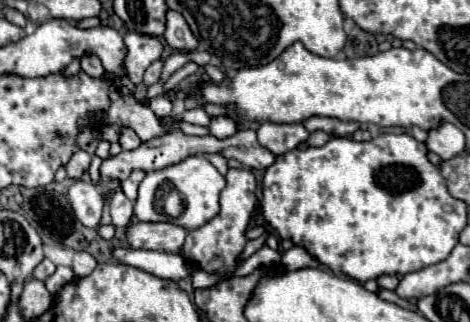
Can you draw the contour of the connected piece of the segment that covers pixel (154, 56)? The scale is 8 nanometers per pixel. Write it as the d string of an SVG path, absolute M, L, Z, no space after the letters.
M137 32L127 34L125 44L129 48L129 54L125 58L127 76L137 86L137 84L141 84L141 80L143 80L141 76L149 68L149 64L161 58L165 46L157 36L147 36L147 34L137 34Z

